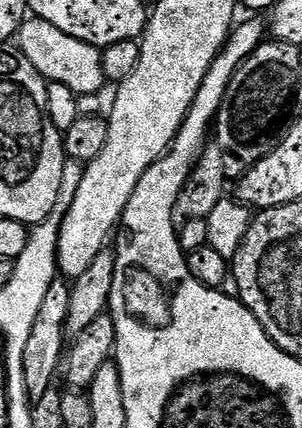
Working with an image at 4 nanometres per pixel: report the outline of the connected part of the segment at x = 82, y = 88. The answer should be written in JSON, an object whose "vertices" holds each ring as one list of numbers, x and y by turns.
{"vertices":[[32,16,22,23,18,31,18,49,21,54,27,56,30,64,34,64,34,68,44,79,48,82,66,84,66,88,70,88,77,96,100,94,103,86,106,86,106,79,102,72,103,53,101,47,91,46,82,40,74,40,74,36,66,36,66,32,54,28,54,24,50,24,46,20]]}

